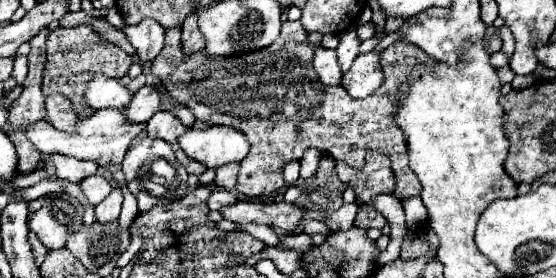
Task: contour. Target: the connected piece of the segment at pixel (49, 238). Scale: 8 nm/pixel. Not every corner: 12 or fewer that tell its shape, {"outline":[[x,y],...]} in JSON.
{"outline":[[64,192],[46,196],[28,228],[48,250],[80,228],[84,208]]}

